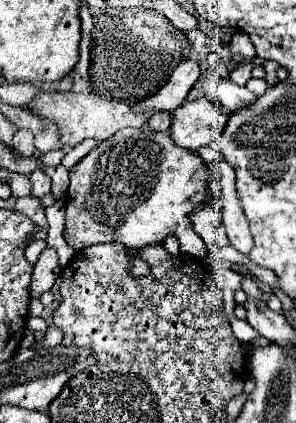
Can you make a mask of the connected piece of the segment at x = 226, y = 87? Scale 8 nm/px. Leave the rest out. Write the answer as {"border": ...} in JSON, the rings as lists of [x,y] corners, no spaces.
{"border":[[[219,78],[217,82],[213,82],[209,86],[207,96],[211,100],[219,102],[229,114],[233,114],[233,112],[237,112],[241,108],[247,108],[249,104],[255,104],[255,100],[257,100],[257,94],[249,92],[243,86],[237,86],[231,80],[223,80],[223,78]]]}

